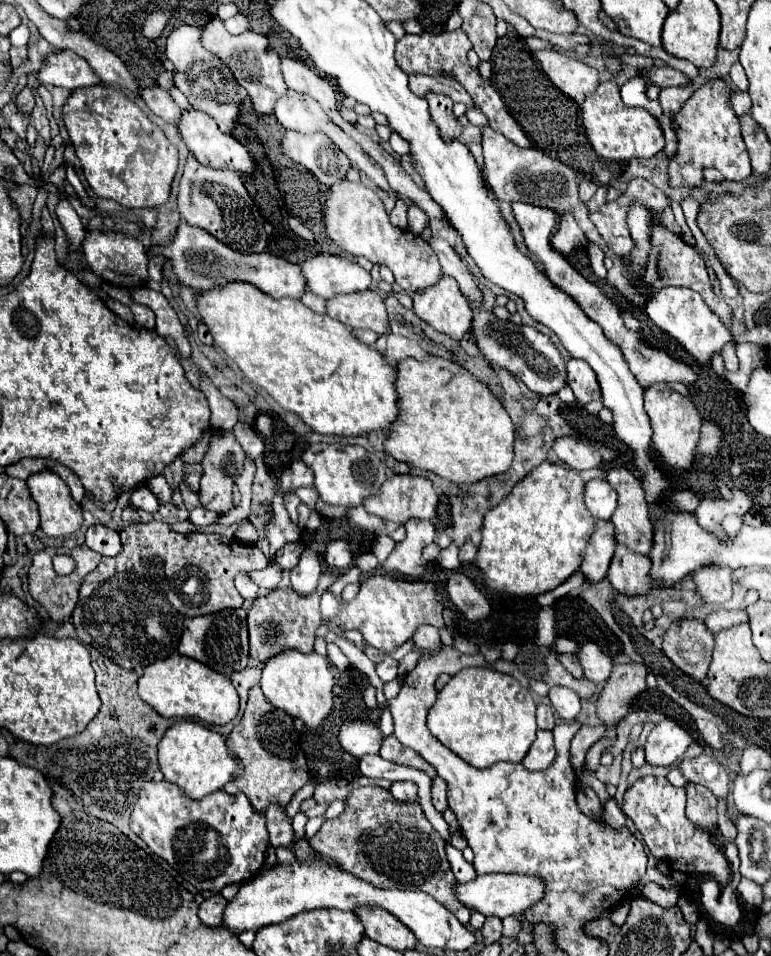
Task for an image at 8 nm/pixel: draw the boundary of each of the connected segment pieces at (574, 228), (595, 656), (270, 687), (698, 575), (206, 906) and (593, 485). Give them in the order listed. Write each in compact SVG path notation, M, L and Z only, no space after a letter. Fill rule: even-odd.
M564 214L560 218L556 234L552 236L552 246L560 254L570 254L574 248L580 248L586 244L588 244L588 240L584 238L584 232L578 228L578 224L574 222L572 214Z
M584 644L578 650L580 664L584 668L584 676L592 682L606 682L612 670L612 658L606 656L596 644Z
M284 648L284 652L270 656L262 668L260 688L276 708L282 708L294 718L302 718L308 728L318 728L332 710L334 676L328 658L318 652L304 654L294 648Z
M702 566L690 574L692 582L696 584L696 594L708 602L708 604L722 604L730 600L732 596L732 570L730 568L718 568L718 566Z
M222 894L208 896L208 898L200 904L200 910L198 910L198 916L200 916L202 924L204 924L204 926L210 926L210 928L222 926L224 904L228 904L228 902L222 898Z
M602 478L590 480L586 484L584 502L586 502L586 506L588 506L588 510L592 512L594 518L610 520L616 506L618 506L618 492Z

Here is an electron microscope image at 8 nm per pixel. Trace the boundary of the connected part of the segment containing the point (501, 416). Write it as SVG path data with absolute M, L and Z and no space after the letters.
M426 356L422 362L404 358L396 362L396 392L398 392L398 414L390 424L384 440L386 454L396 460L408 462L410 466L430 470L452 482L474 482L494 474L500 474L512 462L514 426L504 410L502 402L488 390L486 384L478 382L470 372L458 364L438 356Z

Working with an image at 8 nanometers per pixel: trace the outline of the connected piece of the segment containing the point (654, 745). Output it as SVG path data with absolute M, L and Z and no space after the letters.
M664 720L652 728L646 740L646 762L656 766L674 764L692 744L692 736L674 720Z

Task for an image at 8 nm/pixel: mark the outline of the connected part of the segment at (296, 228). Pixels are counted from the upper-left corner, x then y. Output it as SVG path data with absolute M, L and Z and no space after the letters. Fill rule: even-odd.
M289 216L287 219L290 229L306 242L314 244L314 236L312 232L303 224L297 216Z

